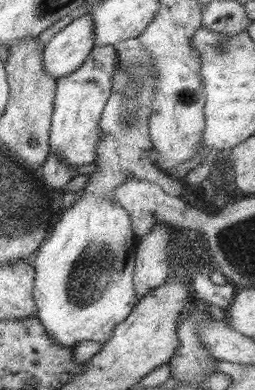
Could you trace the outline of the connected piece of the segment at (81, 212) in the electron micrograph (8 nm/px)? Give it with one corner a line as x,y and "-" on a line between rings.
137,37
116,43
114,48
119,65
112,73
110,95
106,99
103,112
98,117
100,141
94,147
96,159
90,165
92,168
89,172
90,177
84,187
78,191
78,199
59,215
48,237
31,259
34,269
33,303
37,310
35,315
48,335
52,337
52,341
62,347
74,347
78,341
84,340
103,344
110,339
114,327
126,319
138,301
132,286
136,238
130,215
122,205
110,201
110,194
114,192
114,188
132,177
156,183
168,195
178,196
184,191
184,186
180,182
172,181
170,176
160,172
160,168
149,159
152,145
149,137
148,114
152,112
150,104
154,96
154,65
150,53
144,51

